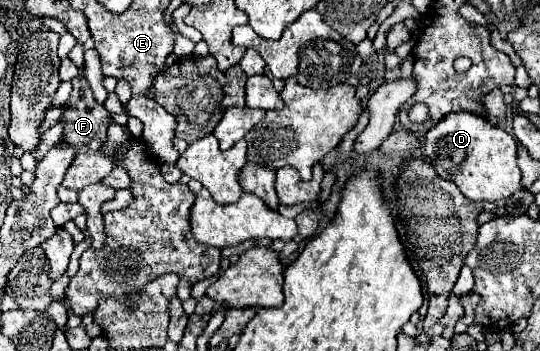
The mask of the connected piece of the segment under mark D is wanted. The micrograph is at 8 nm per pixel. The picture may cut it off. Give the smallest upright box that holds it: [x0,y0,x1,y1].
[423,112,521,200]

